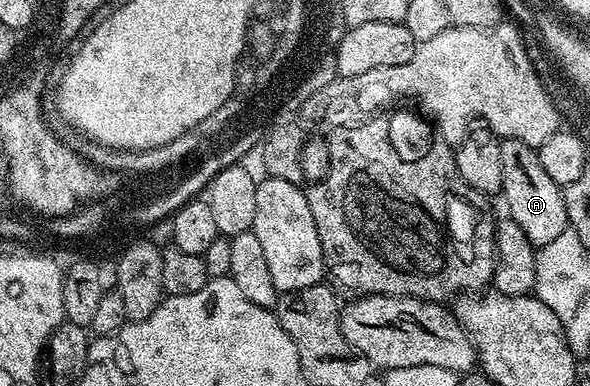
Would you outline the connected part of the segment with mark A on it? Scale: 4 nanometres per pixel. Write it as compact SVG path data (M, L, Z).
M503 138L500 144L500 164L504 167L501 201L506 201L505 213L516 220L530 243L536 248L556 240L569 227L568 198L563 187L552 180L540 164L537 149L515 138Z

